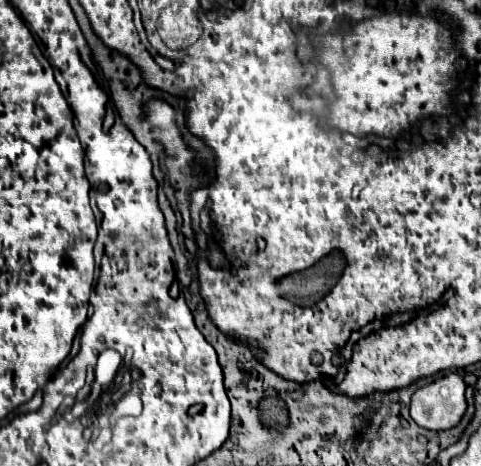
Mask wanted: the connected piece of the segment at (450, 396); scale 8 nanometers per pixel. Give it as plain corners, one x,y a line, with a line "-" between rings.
449,373
415,391
411,401
413,421
431,431
445,431
455,427
465,411
465,383
455,373

